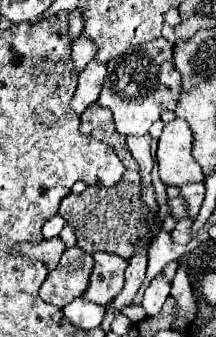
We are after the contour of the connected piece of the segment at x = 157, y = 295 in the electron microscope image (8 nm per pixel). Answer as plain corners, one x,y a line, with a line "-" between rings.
163,274
155,276
143,296
143,308
147,316
157,316
161,312
161,306
165,304
169,292
171,292
171,282
167,282

